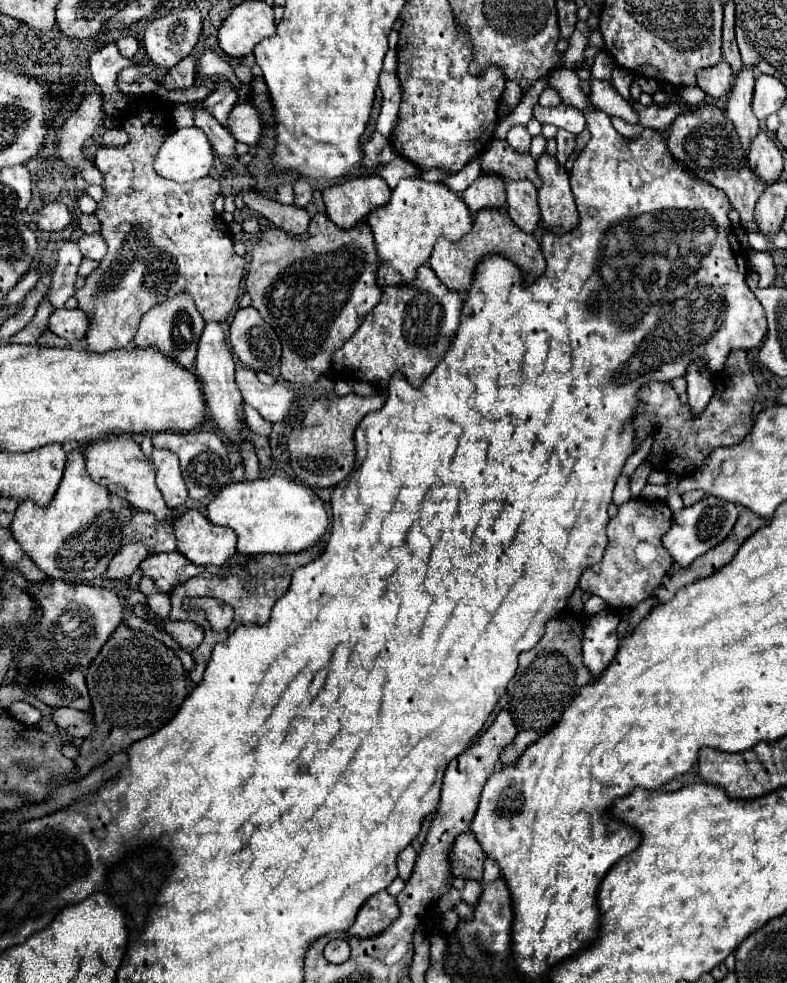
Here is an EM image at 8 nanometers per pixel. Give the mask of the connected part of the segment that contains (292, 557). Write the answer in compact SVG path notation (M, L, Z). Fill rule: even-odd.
M326 540L320 542L320 546L314 546L312 550L304 550L300 554L264 554L264 556L258 556L256 562L248 562L248 564L238 564L236 570L230 574L230 576L212 576L210 572L204 572L200 578L190 578L188 582L184 582L184 586L178 586L174 592L172 592L172 610L170 610L170 620L190 620L190 622L196 622L204 628L204 642L198 646L198 650L192 654L194 660L196 660L196 668L194 672L190 674L190 678L198 684L204 676L204 670L208 666L208 660L210 660L210 654L212 654L212 648L216 642L224 640L230 632L234 632L238 626L242 624L266 624L270 620L270 610L274 606L274 602L288 590L290 586L290 576L292 572L298 568L298 566L304 566L308 562L312 562L324 548ZM196 592L206 592L214 598L220 598L224 600L226 604L230 604L234 608L234 622L230 624L230 628L226 632L214 632L210 630L210 622L206 618L202 618L202 610L194 608L194 610L184 610L182 608L182 598L186 598L188 594L196 594Z

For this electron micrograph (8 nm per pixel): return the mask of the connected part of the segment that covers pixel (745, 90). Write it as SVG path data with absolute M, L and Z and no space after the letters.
M742 66L742 70L736 74L736 82L732 86L728 106L726 106L726 116L732 120L736 126L736 132L740 136L742 146L748 150L750 140L758 134L760 122L752 112L752 98L754 98L754 68L752 66Z

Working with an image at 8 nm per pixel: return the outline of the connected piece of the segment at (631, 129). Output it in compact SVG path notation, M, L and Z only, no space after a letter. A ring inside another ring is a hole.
M612 118L612 124L614 124L614 128L616 128L620 134L624 134L626 138L632 138L632 136L640 134L640 130L644 130L640 124L626 124L622 118Z

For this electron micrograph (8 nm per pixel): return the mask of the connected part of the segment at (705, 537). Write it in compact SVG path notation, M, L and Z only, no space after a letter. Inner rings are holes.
M704 496L694 506L674 512L672 524L692 524L692 562L718 546L734 528L740 510L736 504Z

